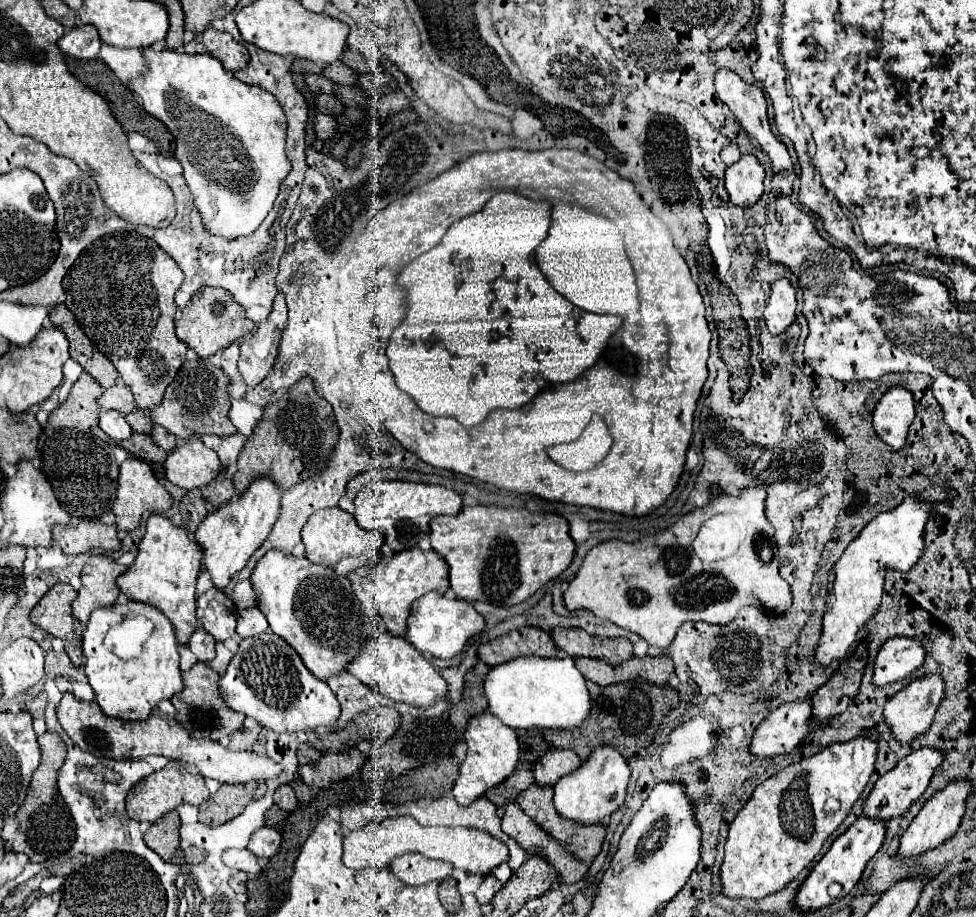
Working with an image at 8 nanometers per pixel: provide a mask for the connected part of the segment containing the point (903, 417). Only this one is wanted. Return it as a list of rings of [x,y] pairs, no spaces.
[[[901,385],[891,387],[873,411],[873,429],[893,449],[901,449],[907,439],[909,425],[915,419],[915,401],[911,391]]]

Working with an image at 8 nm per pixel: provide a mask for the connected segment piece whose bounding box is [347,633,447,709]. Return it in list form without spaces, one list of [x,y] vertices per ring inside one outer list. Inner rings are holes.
[[[383,633],[381,637],[369,641],[361,655],[347,667],[351,675],[397,703],[427,709],[439,699],[447,699],[447,683],[441,673],[429,661],[425,661],[425,657],[417,649],[413,649],[409,641],[405,641],[403,637],[393,637],[391,633]]]

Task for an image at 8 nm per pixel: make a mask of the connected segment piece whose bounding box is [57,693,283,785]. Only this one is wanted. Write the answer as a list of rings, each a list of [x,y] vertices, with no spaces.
[[[65,693],[59,707],[57,717],[65,729],[65,733],[83,749],[95,757],[109,757],[109,759],[145,759],[147,755],[163,755],[175,761],[185,761],[195,765],[203,777],[217,779],[221,783],[239,785],[247,781],[267,781],[277,779],[283,773],[283,765],[271,761],[269,757],[259,757],[253,751],[231,751],[221,743],[213,743],[209,739],[195,739],[191,737],[175,717],[163,715],[155,709],[147,721],[121,721],[111,719],[101,713],[97,701],[83,703],[73,695]]]

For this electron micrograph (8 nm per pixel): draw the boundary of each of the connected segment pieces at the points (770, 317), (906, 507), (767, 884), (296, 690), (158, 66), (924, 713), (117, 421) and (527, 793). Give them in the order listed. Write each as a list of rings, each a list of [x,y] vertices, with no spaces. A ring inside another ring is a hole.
[[[777,279],[771,285],[771,297],[765,307],[765,323],[771,335],[783,333],[795,321],[795,289],[789,279]]]
[[[907,497],[899,507],[879,513],[861,535],[845,549],[829,575],[827,611],[823,615],[823,635],[815,653],[815,663],[827,667],[835,659],[843,659],[855,641],[857,631],[867,619],[877,613],[883,595],[883,577],[887,569],[909,571],[923,555],[925,525],[931,517],[933,505],[919,497]]]
[[[855,737],[847,743],[833,743],[825,747],[821,753],[801,759],[777,775],[763,781],[739,811],[735,821],[729,827],[729,837],[725,843],[725,861],[721,865],[721,881],[723,881],[723,895],[727,897],[747,897],[747,899],[761,899],[771,893],[781,891],[789,881],[793,881],[821,851],[825,839],[841,825],[841,821],[849,815],[855,801],[861,797],[873,769],[875,769],[875,755],[877,755],[877,741],[869,737]],[[837,799],[839,809],[835,813],[825,813],[825,801]]]
[[[269,629],[239,643],[237,655],[219,681],[219,691],[231,709],[253,717],[275,733],[315,731],[317,727],[335,725],[341,715],[339,701],[329,685],[313,677],[301,657],[281,637],[269,633]]]
[[[169,49],[143,51],[149,73],[145,79],[133,81],[133,91],[143,99],[143,109],[163,121],[175,137],[175,159],[183,165],[183,177],[193,193],[203,227],[223,239],[251,235],[273,209],[279,185],[291,171],[291,161],[285,153],[287,117],[279,101],[269,91],[241,83],[233,73],[229,75],[211,55],[187,55]]]
[[[941,675],[917,677],[905,689],[895,693],[885,705],[885,723],[893,731],[895,739],[905,745],[905,743],[913,741],[915,737],[919,737],[921,733],[925,733],[933,721],[933,715],[941,703],[941,699],[943,699],[943,693],[945,693],[945,683],[943,683]]]
[[[103,411],[99,417],[99,427],[115,441],[123,441],[125,437],[129,437],[129,433],[133,433],[125,417],[117,411]]]
[[[531,785],[529,789],[525,789],[523,793],[519,793],[517,797],[517,805],[527,813],[527,817],[531,817],[531,821],[535,821],[545,833],[549,833],[555,841],[559,841],[563,847],[567,847],[567,851],[577,859],[583,861],[585,865],[591,865],[593,859],[597,857],[597,853],[601,851],[603,839],[605,839],[605,827],[603,825],[579,825],[575,821],[567,821],[561,815],[557,815],[555,807],[553,807],[553,789],[551,787],[539,787],[539,785]]]

